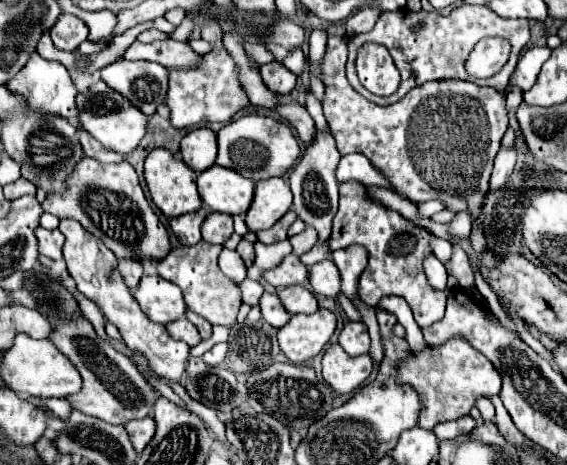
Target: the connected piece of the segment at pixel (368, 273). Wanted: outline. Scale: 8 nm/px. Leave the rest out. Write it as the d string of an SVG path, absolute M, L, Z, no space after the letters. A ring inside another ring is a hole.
M343 182L339 186L339 206L333 219L332 232L329 236L329 248L332 251L344 249L351 244L363 246L369 254L367 270L359 278L359 296L367 306L377 308L381 298L395 294L403 296L413 310L415 322L425 328L443 318L447 294L433 288L427 282L423 260L433 254L431 240L435 236L425 228L417 228L413 222L405 220L399 212L373 202L369 190L361 182Z

